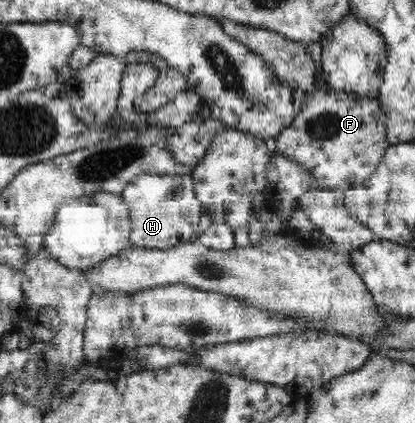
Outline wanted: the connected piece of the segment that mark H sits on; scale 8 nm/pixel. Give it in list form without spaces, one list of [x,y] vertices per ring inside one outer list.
[[[142,173],[125,187],[122,199],[129,208],[131,245],[141,248],[167,249],[189,243],[199,227],[201,202],[195,194],[193,176]]]

